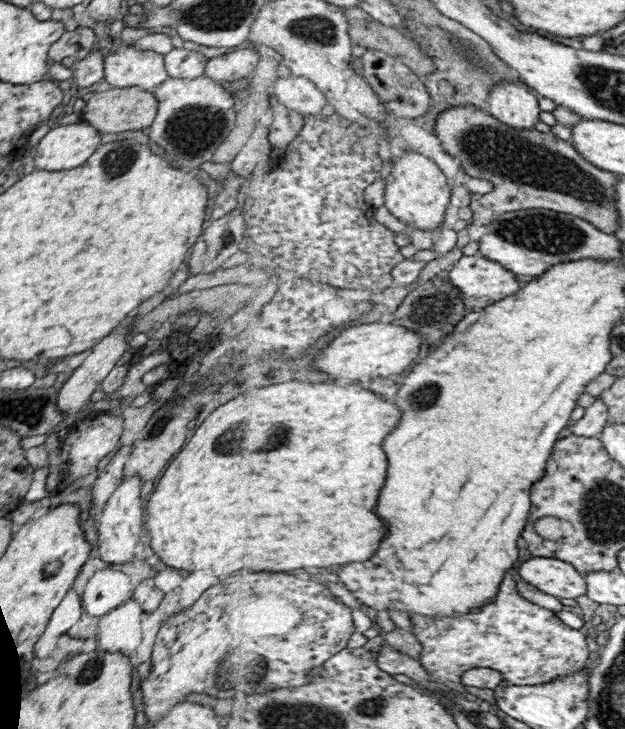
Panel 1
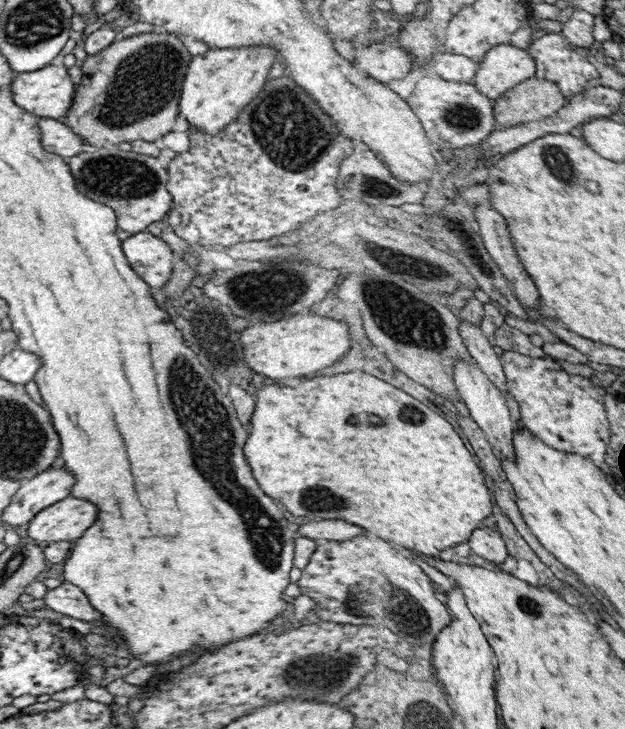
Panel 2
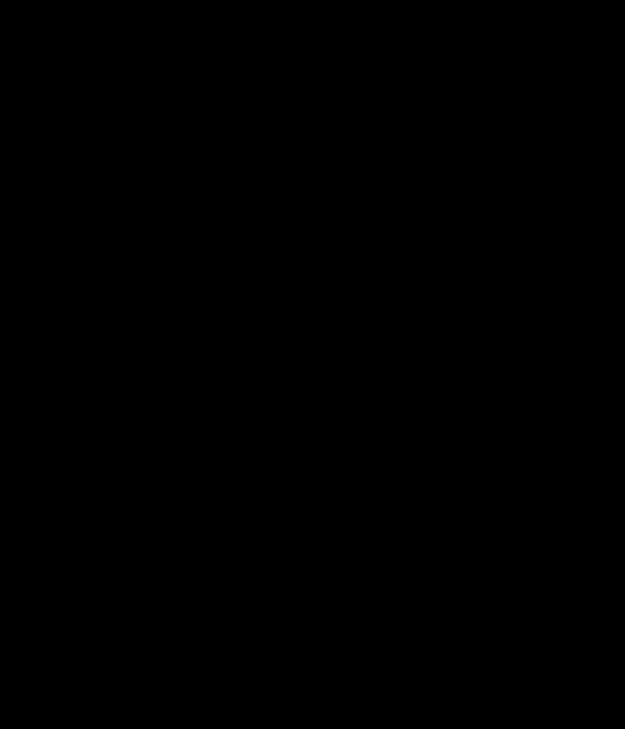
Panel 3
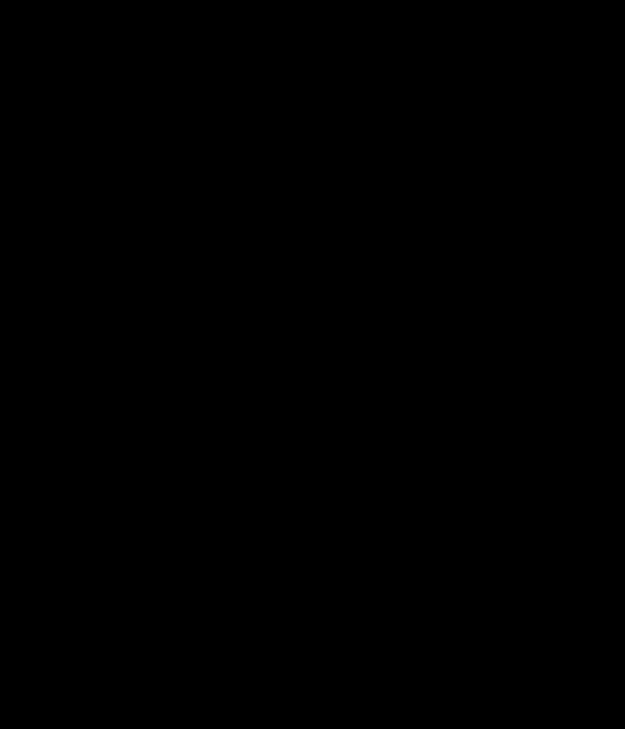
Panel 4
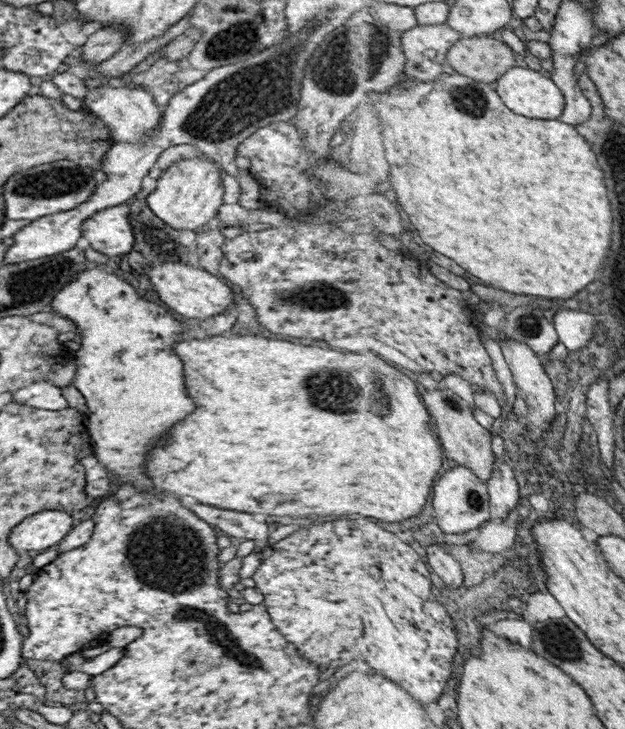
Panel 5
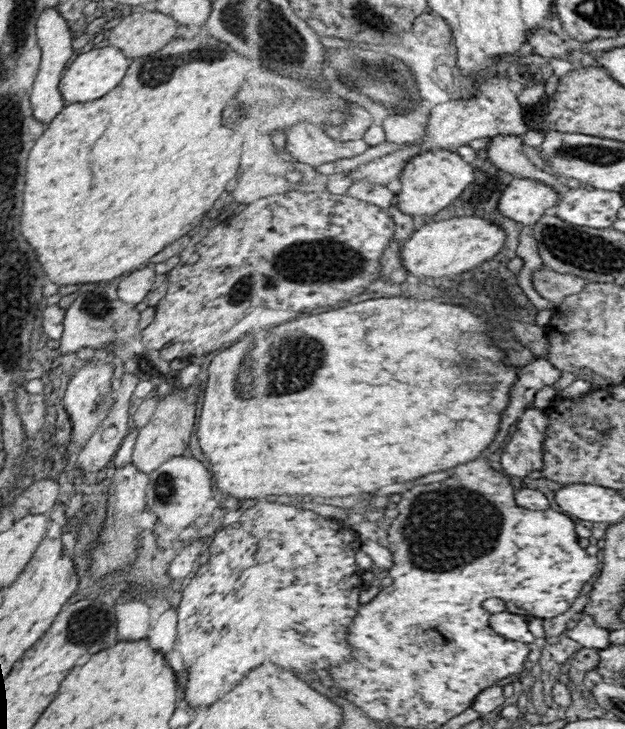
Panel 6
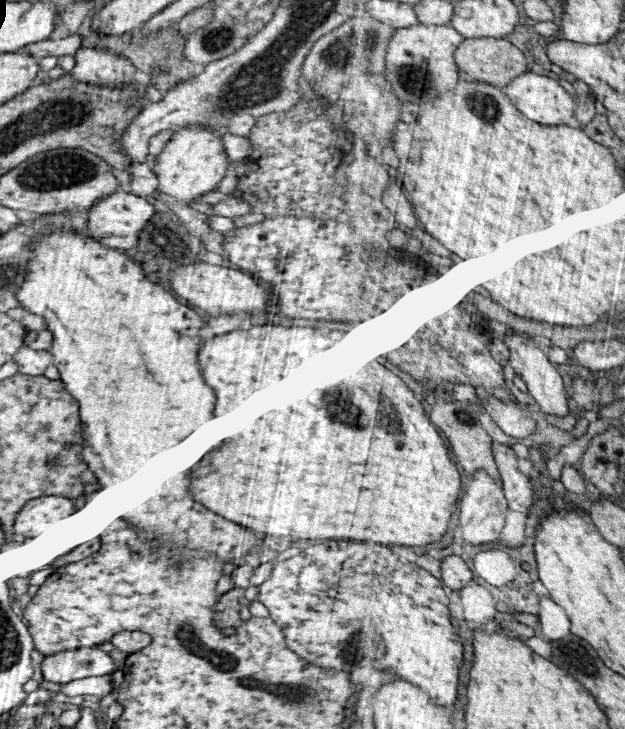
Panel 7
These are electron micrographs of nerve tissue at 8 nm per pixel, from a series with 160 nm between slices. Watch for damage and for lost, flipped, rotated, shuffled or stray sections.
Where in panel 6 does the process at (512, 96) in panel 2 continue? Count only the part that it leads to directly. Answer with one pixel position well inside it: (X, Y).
(140, 34)

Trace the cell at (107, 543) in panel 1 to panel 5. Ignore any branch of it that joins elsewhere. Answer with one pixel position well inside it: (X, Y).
(462, 501)

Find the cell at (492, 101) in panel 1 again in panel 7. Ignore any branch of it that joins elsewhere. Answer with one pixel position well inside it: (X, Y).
(95, 66)

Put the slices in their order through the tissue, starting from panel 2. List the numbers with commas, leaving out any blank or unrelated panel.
2, 1, 7, 5, 6

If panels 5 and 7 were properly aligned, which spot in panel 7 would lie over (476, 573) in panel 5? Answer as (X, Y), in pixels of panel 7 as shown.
(482, 588)

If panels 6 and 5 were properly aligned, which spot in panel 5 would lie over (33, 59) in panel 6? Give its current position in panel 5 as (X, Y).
(578, 69)

